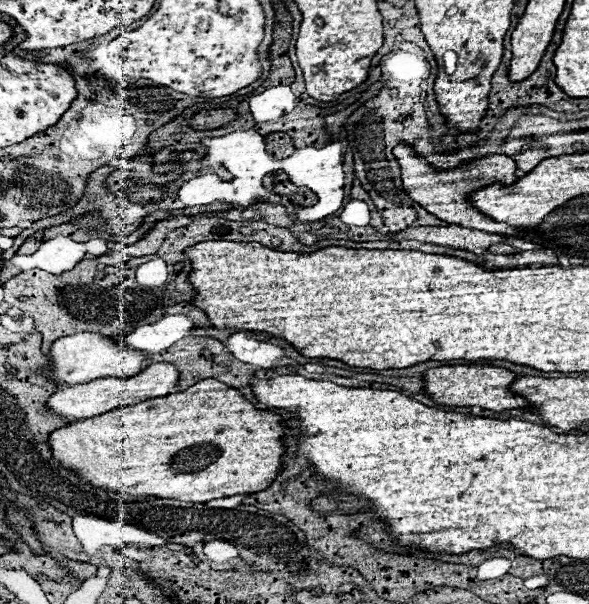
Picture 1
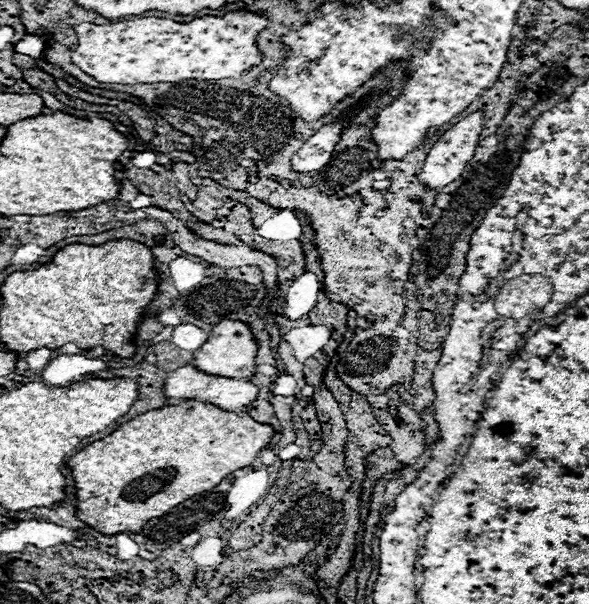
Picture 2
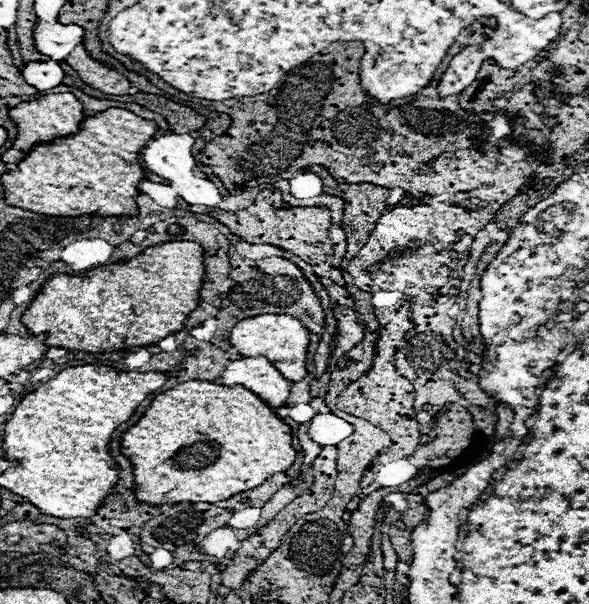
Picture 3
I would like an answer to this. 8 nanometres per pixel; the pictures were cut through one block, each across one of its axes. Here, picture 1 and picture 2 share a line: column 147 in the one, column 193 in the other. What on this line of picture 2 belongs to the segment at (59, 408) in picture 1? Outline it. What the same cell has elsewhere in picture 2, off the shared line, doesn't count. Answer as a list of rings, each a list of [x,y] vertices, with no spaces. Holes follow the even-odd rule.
[[[182,366],[174,372],[170,372],[170,376],[164,382],[164,396],[172,398],[172,400],[200,400],[200,402],[210,402],[222,410],[228,412],[238,412],[242,408],[246,408],[250,402],[256,400],[258,396],[258,388],[250,382],[250,380],[236,380],[236,378],[222,378],[222,376],[210,376],[204,374],[200,370],[196,370],[194,366]]]

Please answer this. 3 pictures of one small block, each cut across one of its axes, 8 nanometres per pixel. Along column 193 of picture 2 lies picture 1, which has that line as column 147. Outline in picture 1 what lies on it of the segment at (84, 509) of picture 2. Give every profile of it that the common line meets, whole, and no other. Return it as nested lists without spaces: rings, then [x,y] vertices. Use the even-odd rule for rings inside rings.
[[[210,378],[196,382],[184,392],[150,398],[134,406],[122,406],[102,416],[58,428],[48,436],[48,446],[62,468],[74,470],[82,482],[92,486],[132,496],[208,502],[214,498],[252,494],[268,488],[280,470],[280,456],[284,454],[282,436],[282,416],[256,410],[236,388]]]

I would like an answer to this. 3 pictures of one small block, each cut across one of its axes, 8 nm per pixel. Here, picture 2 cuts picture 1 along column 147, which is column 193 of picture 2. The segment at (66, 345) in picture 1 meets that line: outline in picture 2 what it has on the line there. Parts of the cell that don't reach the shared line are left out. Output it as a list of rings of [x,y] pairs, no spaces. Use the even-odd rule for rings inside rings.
[[[222,320],[212,328],[206,344],[198,352],[194,352],[194,360],[190,364],[194,364],[198,370],[206,374],[216,374],[226,378],[250,378],[256,372],[256,364],[254,364],[256,350],[258,346],[254,342],[254,336],[244,322]]]

